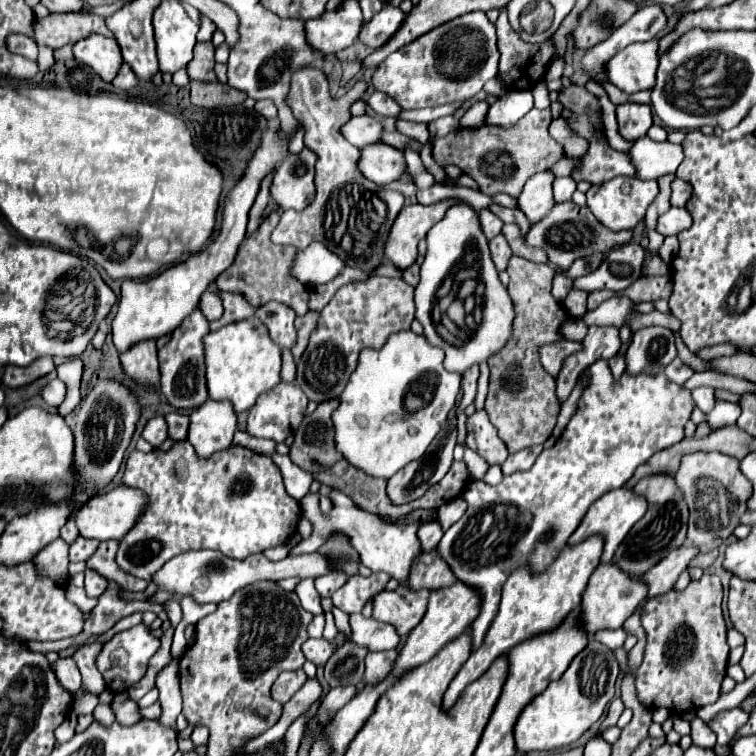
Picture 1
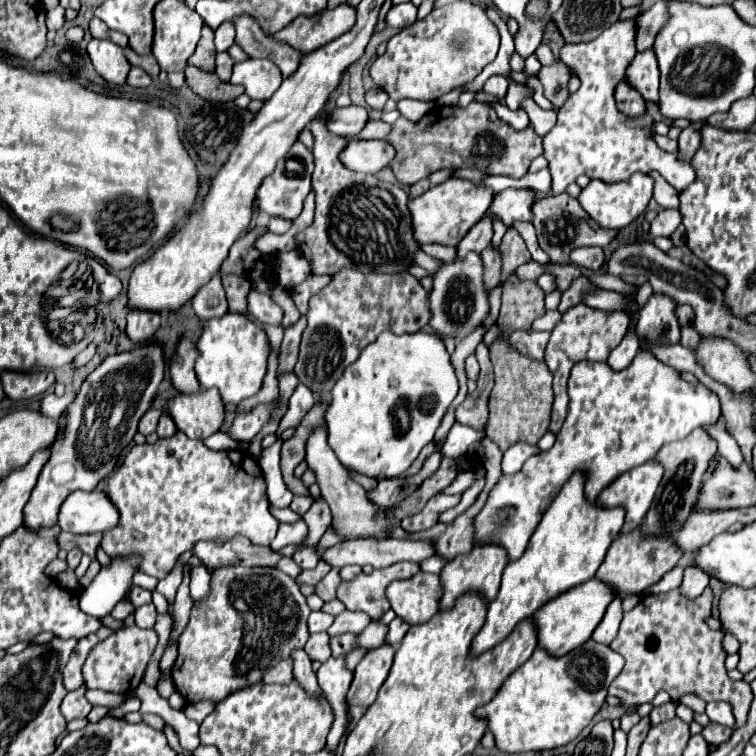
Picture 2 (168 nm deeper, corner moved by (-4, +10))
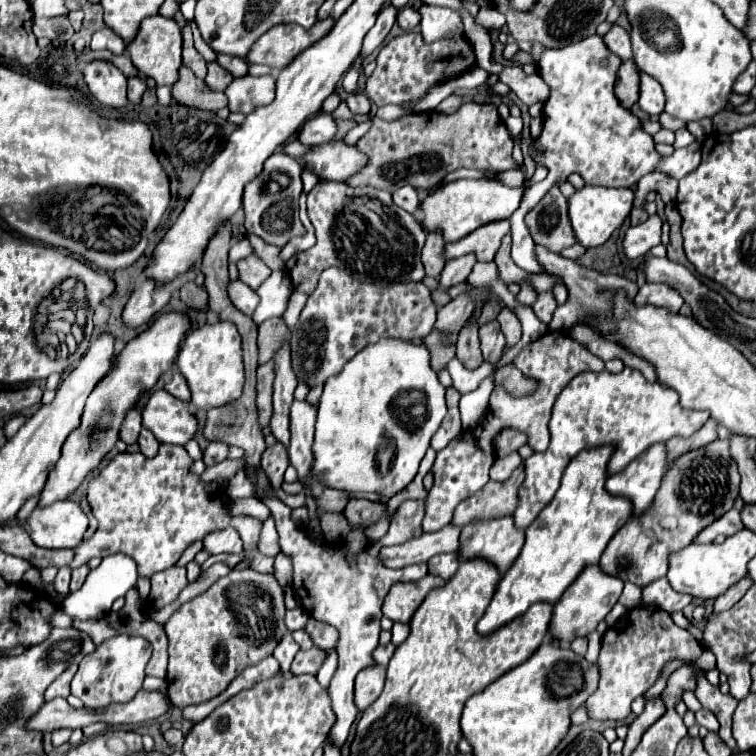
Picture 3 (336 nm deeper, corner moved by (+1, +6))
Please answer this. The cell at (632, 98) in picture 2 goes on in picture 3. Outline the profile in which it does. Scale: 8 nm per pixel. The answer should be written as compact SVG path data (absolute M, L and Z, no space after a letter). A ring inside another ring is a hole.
M627 59L621 63L619 73L617 73L617 83L615 83L615 95L619 97L623 107L631 107L637 103L639 97L639 67L635 65L633 59Z

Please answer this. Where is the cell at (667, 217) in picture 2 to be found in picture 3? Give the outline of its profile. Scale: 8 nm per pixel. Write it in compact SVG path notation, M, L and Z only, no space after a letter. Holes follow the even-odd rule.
M651 215L645 223L627 229L623 237L623 253L627 259L635 261L639 257L645 257L649 249L659 243L661 243L661 219L657 215Z

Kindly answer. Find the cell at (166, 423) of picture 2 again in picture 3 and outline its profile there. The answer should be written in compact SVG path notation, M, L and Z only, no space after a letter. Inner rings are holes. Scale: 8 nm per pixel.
M141 429L139 439L137 439L137 445L139 445L139 451L141 451L145 457L155 457L155 455L157 455L159 443L155 441L155 435L153 435L149 429Z

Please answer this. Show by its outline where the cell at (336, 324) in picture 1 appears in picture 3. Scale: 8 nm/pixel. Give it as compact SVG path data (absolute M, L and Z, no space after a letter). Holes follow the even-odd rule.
M327 267L291 333L289 343L295 375L309 387L323 385L369 343L377 343L385 337L415 343L421 341L433 331L435 315L437 307L423 283L393 283L383 287L355 281L345 271Z

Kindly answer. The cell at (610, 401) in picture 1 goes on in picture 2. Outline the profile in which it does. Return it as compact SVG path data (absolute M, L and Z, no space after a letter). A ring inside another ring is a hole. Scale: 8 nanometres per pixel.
M640 351L634 361L622 369L622 371L612 371L608 363L596 363L596 361L580 361L568 381L568 417L556 437L556 443L552 449L542 451L534 457L530 457L524 467L514 473L514 475L502 475L498 483L492 487L484 507L480 513L472 519L474 525L474 545L488 545L496 543L506 549L508 559L516 561L522 557L534 529L538 527L544 511L550 507L554 497L560 493L562 485L574 475L582 473L584 475L584 491L588 501L596 501L600 491L610 485L618 475L650 461L656 457L656 453L672 443L684 439L692 429L706 425L706 423L716 423L720 417L720 399L714 391L706 389L702 383L688 383L680 377L680 371L674 367L658 361L652 357L652 353Z

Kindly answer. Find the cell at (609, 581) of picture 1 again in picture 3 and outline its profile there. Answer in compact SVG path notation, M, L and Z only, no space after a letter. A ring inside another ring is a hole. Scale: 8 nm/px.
M715 439L709 445L691 449L677 457L665 471L651 509L633 515L611 539L599 567L623 581L639 587L661 579L667 573L667 557L673 549L683 549L713 521L725 515L739 495L739 471L729 451L729 439Z

